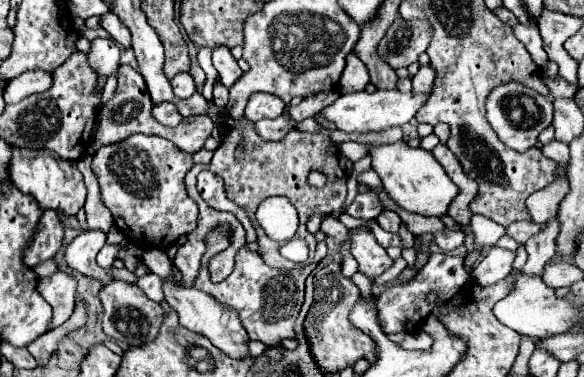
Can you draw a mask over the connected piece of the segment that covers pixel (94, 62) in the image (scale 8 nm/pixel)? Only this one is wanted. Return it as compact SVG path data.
M96 38L92 40L92 50L88 54L88 64L96 74L102 76L112 76L116 74L120 66L120 50L112 40L102 40Z

